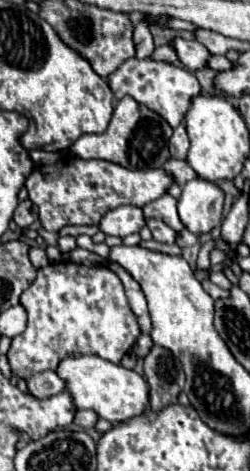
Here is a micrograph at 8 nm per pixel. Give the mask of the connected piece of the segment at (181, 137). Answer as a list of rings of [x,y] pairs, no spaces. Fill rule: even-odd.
[[[179,124],[179,126],[173,130],[171,146],[173,146],[173,156],[175,156],[177,160],[185,160],[187,150],[189,150],[189,138],[187,138],[187,132],[185,132],[185,126],[183,126],[183,124]]]

